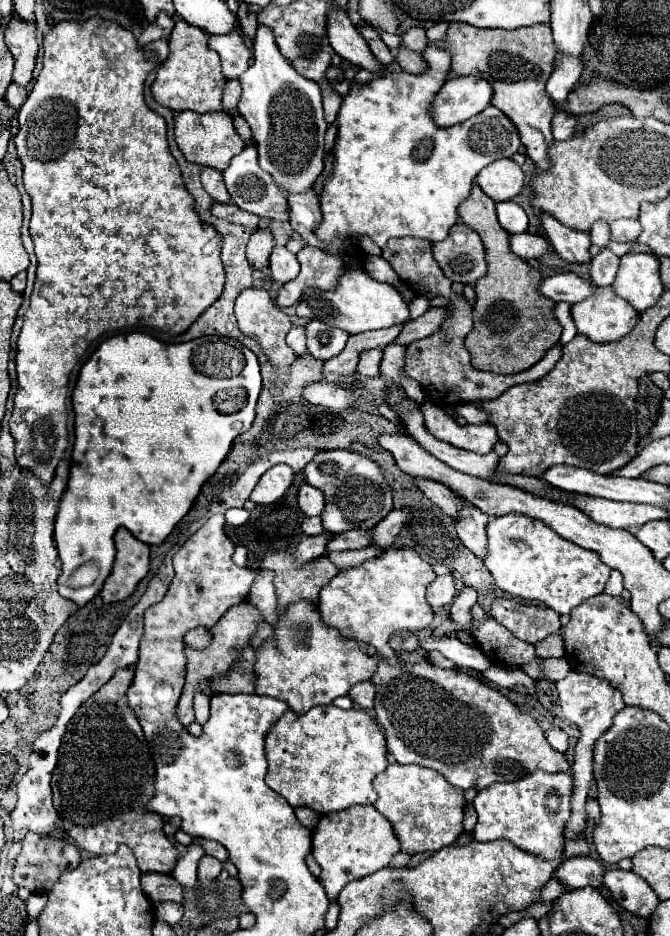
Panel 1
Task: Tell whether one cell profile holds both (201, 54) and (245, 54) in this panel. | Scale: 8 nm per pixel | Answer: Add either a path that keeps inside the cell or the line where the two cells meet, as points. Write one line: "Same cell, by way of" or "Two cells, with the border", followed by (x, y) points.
Two cells, with the border (209, 36), (209, 46), (220, 56), (221, 70), (227, 80)

